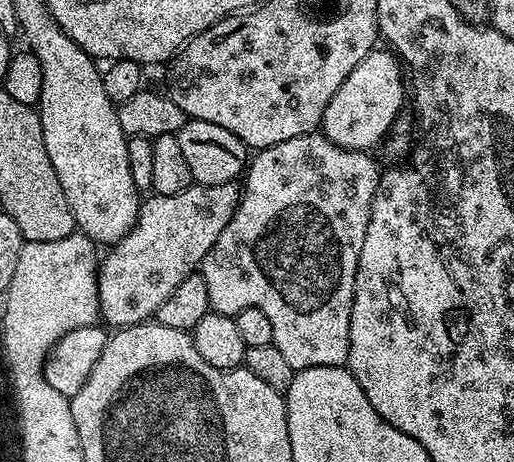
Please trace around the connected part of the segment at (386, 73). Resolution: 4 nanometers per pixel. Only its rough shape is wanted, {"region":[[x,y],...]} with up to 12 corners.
{"region":[[374,48],[339,84],[320,133],[366,152],[407,102],[402,63]]}

